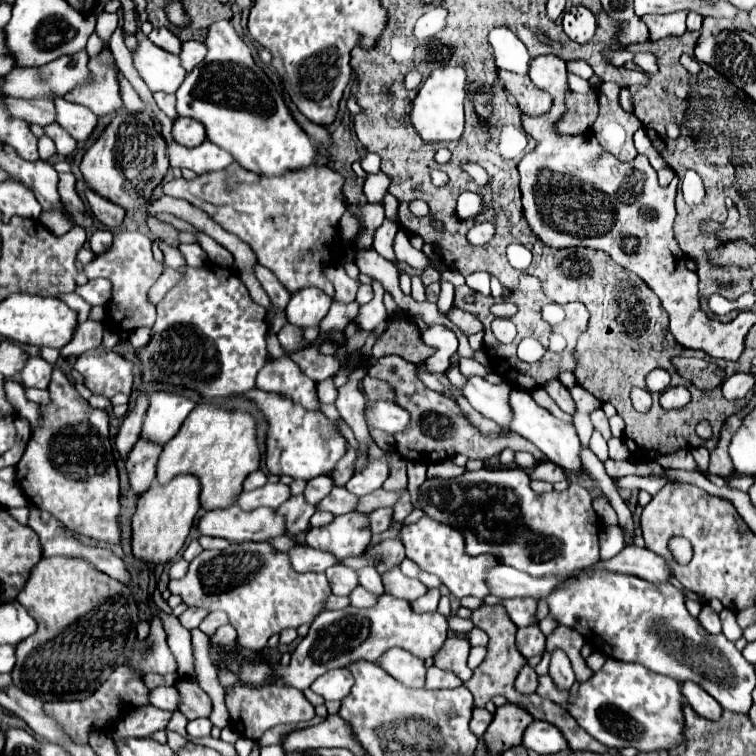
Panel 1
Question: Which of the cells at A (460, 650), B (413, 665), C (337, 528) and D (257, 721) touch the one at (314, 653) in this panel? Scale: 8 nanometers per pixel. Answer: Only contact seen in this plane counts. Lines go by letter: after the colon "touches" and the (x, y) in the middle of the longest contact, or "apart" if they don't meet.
A: touches (441, 645)
B: touches (401, 649)
C: apart
D: touches (285, 685)

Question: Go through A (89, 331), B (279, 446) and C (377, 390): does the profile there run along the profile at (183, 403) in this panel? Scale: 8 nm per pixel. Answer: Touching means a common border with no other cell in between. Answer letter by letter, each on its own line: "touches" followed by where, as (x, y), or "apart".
A: apart
B: apart
C: apart

